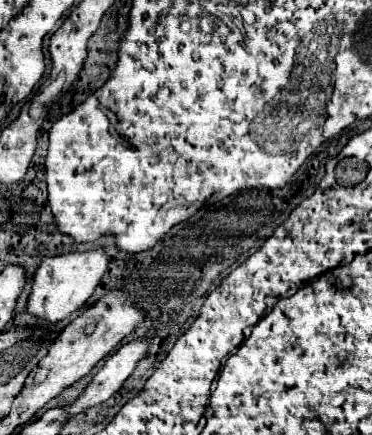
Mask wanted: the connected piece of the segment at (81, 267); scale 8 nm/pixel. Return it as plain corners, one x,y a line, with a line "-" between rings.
104,248
86,250
86,252
68,252
68,254
44,258
34,274
32,294
28,300
28,312
48,322
58,322
66,318
68,314
76,312
92,296
94,288
100,284
102,276
106,274
108,264
110,264
110,258

